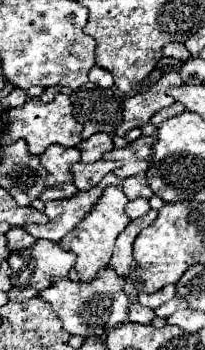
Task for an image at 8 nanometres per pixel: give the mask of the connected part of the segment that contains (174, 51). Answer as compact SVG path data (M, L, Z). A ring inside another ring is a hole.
M169 42L169 44L165 44L163 46L163 56L165 58L173 58L173 60L181 60L181 62L189 58L189 54L187 54L187 50L185 50L185 46L181 42Z

